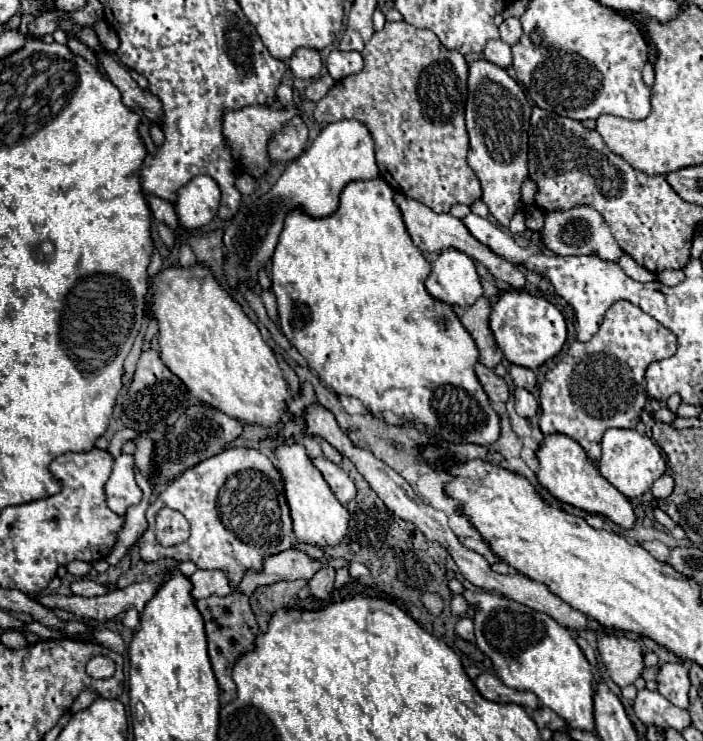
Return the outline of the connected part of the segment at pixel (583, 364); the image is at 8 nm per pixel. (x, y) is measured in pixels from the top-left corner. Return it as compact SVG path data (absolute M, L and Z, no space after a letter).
M624 300L612 304L592 340L574 340L560 362L546 372L544 382L540 384L540 430L544 434L562 432L574 438L586 450L590 460L600 460L600 440L608 428L636 428L640 422L640 414L648 398L644 386L648 364L670 358L676 354L676 346L676 334L672 334L666 326L660 326L660 322L642 312L638 306Z

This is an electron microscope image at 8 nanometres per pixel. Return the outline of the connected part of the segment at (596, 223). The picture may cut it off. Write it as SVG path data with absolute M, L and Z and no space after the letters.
M588 206L564 210L564 212L548 212L544 228L542 228L542 240L544 240L544 246L558 256L596 254L598 258L612 260L612 262L616 262L622 256L622 250L618 248L610 228L604 222L604 218Z

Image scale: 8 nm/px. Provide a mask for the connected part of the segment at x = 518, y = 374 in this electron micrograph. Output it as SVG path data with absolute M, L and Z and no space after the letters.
M512 364L510 370L508 370L508 374L510 374L514 386L518 386L518 388L526 388L526 390L530 390L530 392L536 388L536 374L534 374L534 370Z

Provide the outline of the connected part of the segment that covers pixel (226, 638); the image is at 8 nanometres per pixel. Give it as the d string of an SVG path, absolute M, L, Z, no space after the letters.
M232 592L224 598L220 596L208 596L202 600L196 600L196 606L200 610L200 614L204 616L204 624L206 624L206 636L208 636L208 656L220 686L220 704L228 704L234 696L236 696L236 688L232 682L232 666L236 662L236 658L240 656L242 650L252 648L254 638L260 634L256 618L252 614L248 596L240 594L240 592Z

